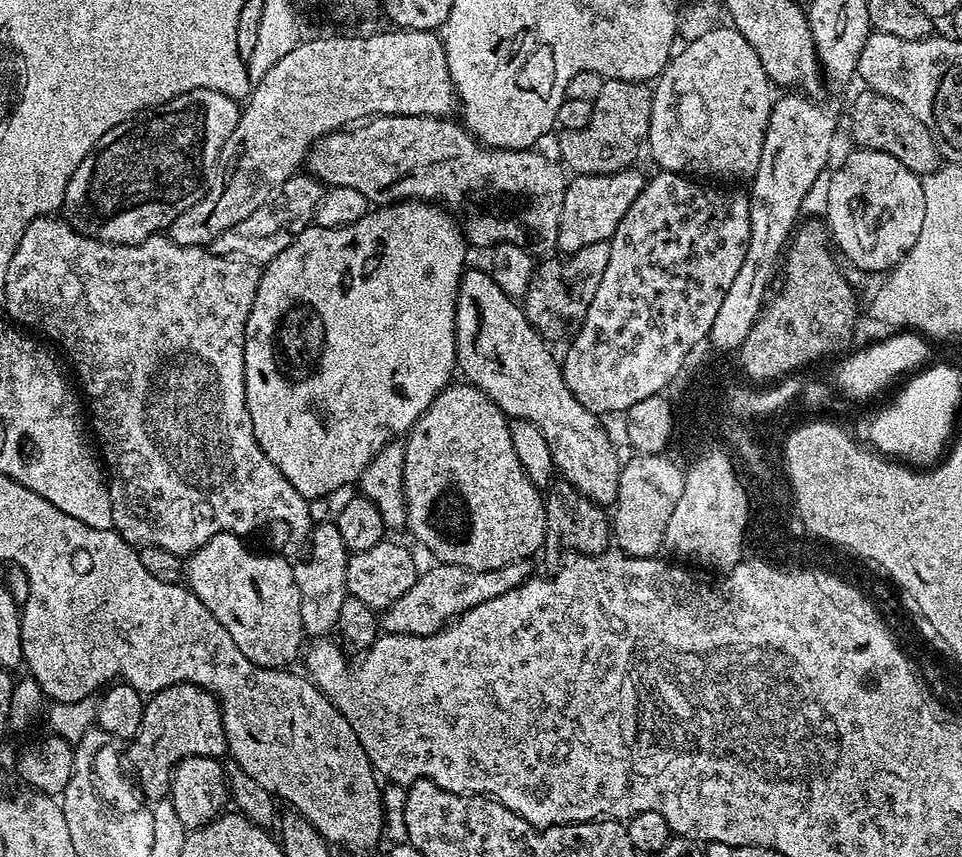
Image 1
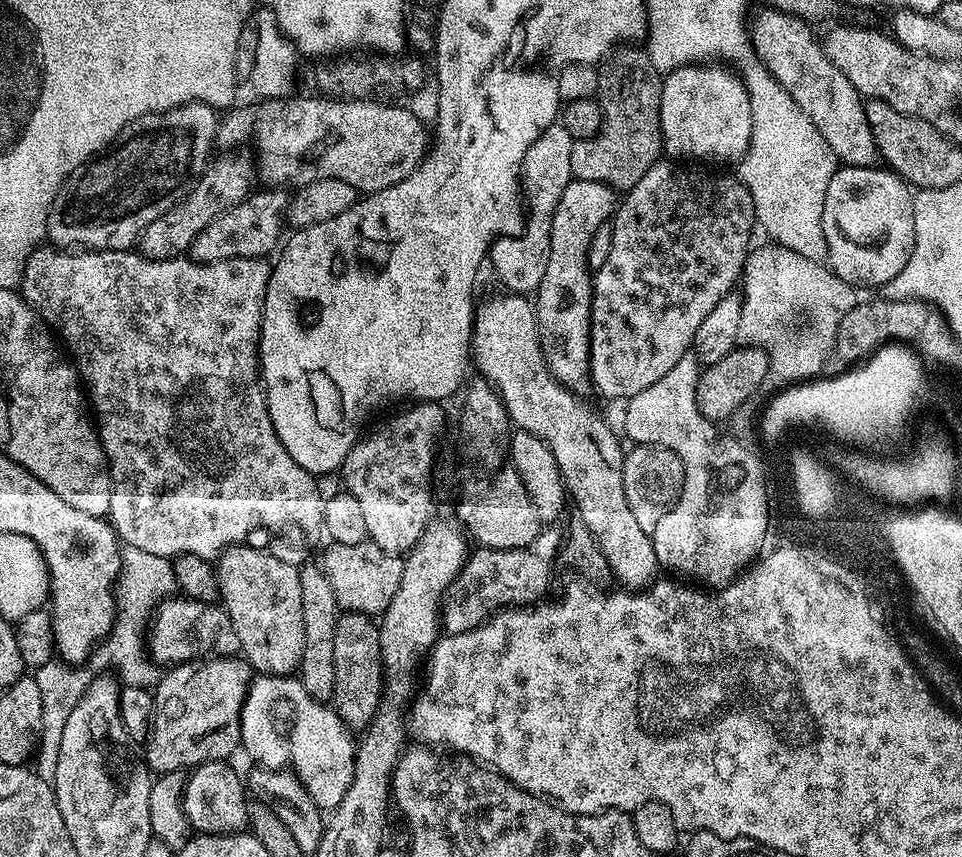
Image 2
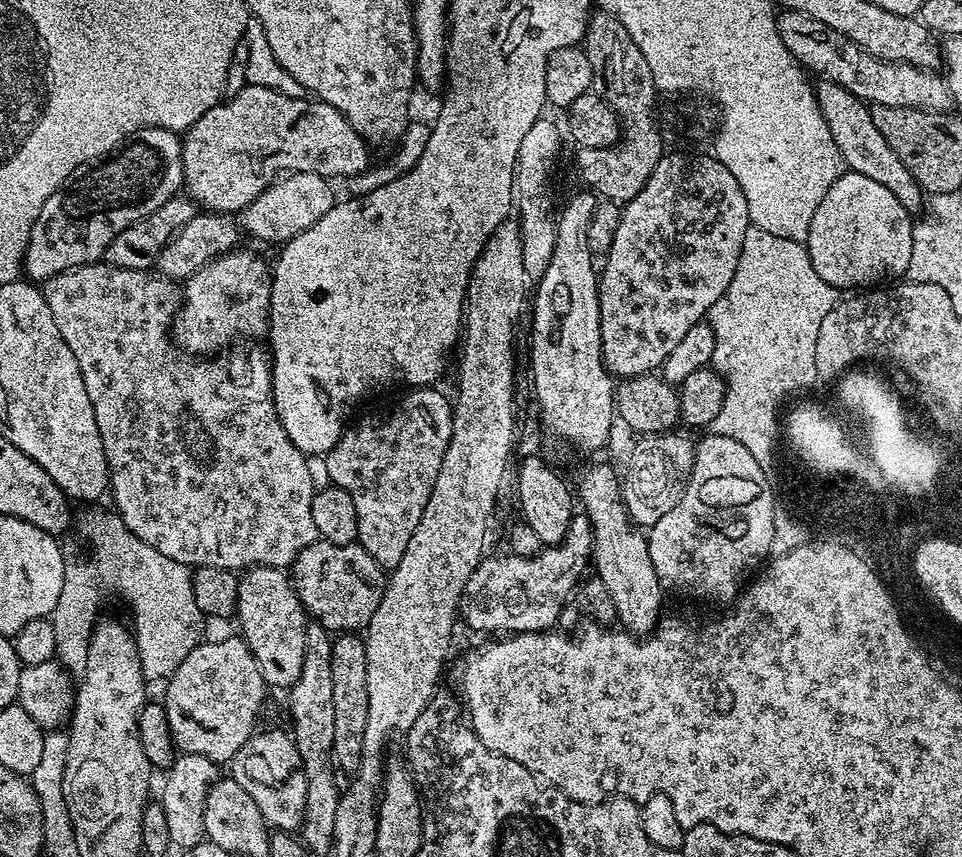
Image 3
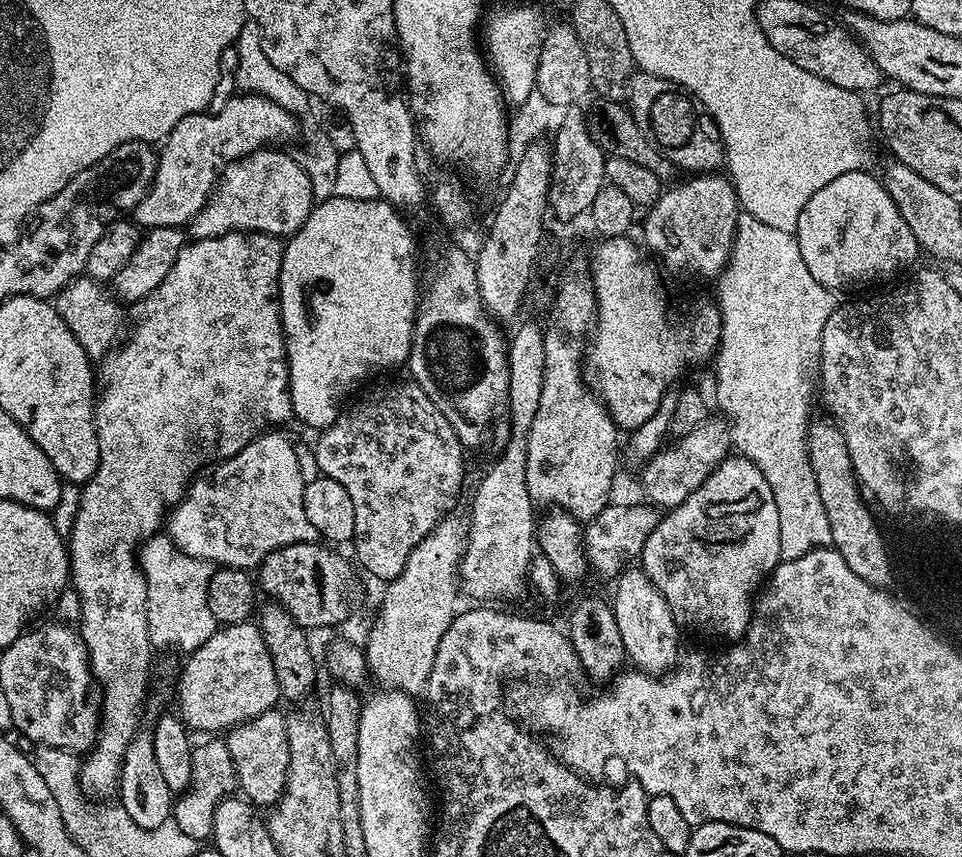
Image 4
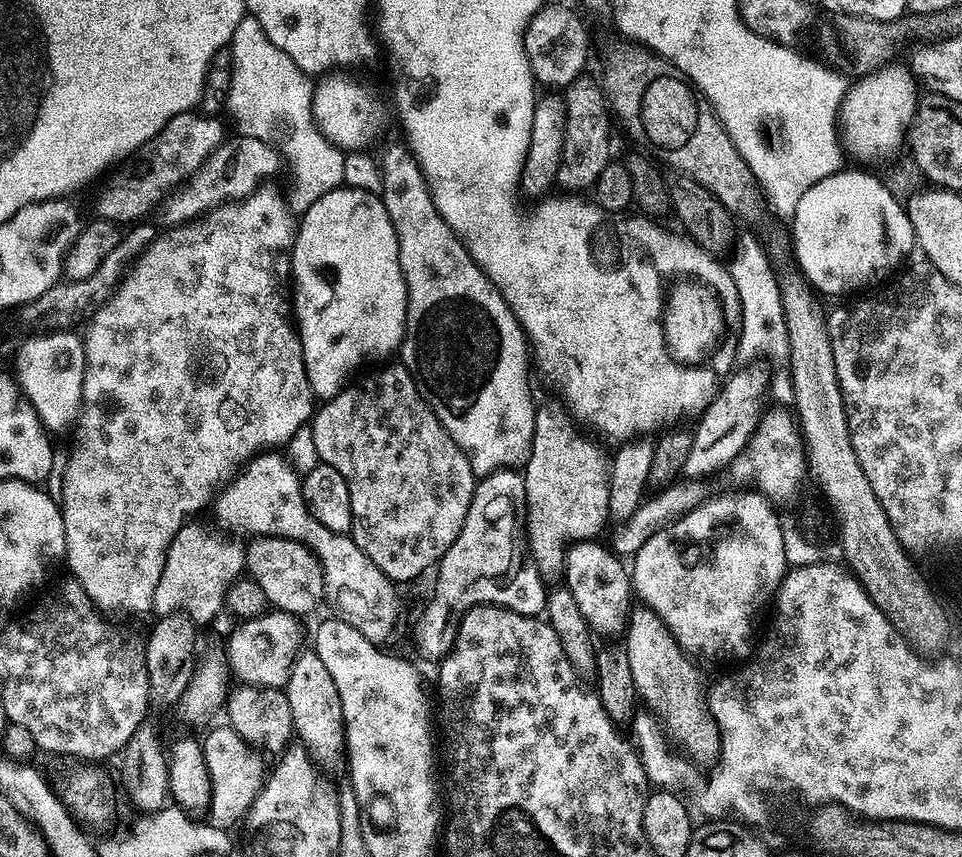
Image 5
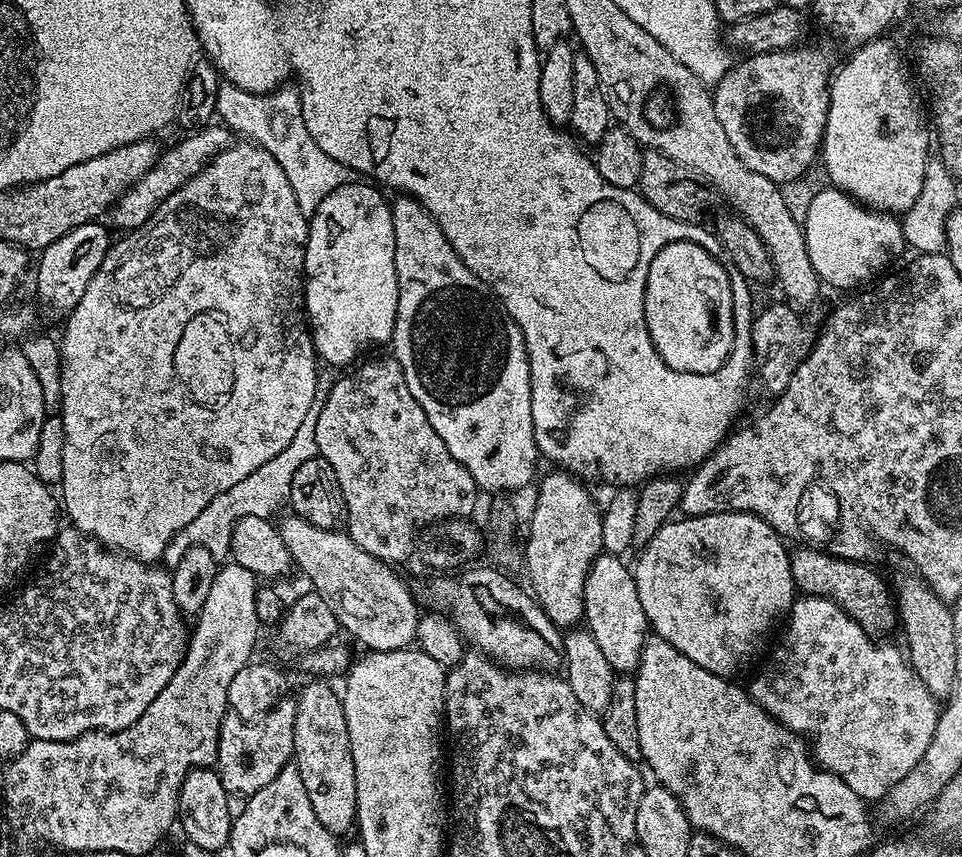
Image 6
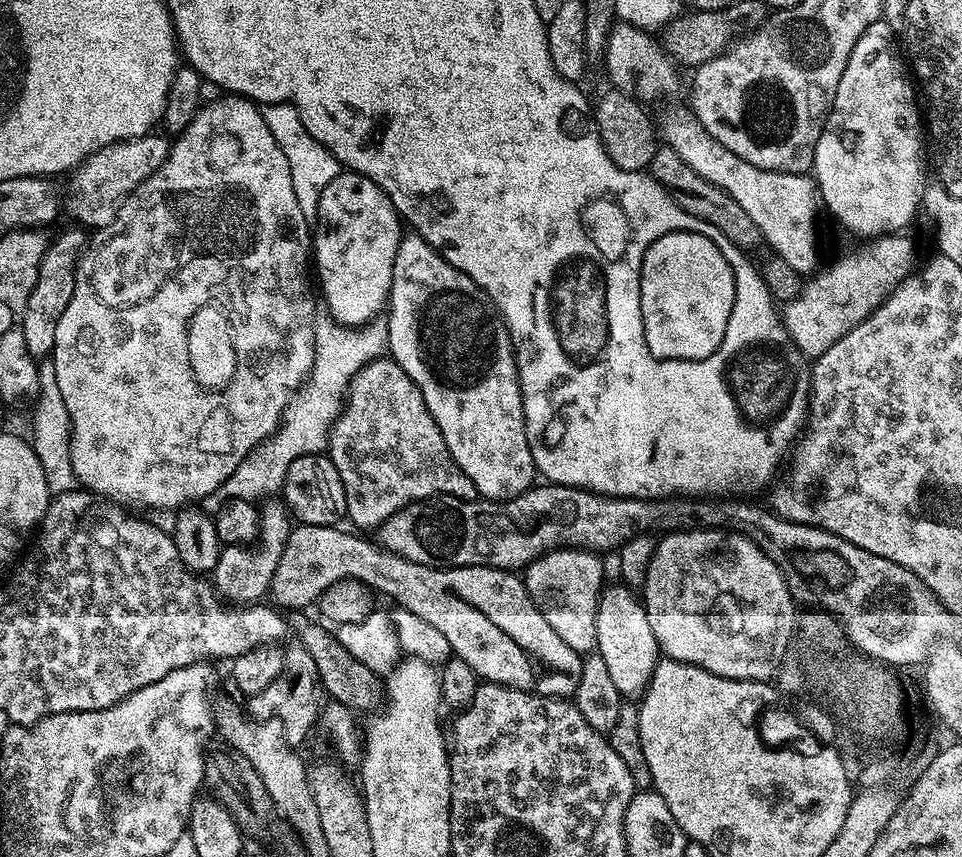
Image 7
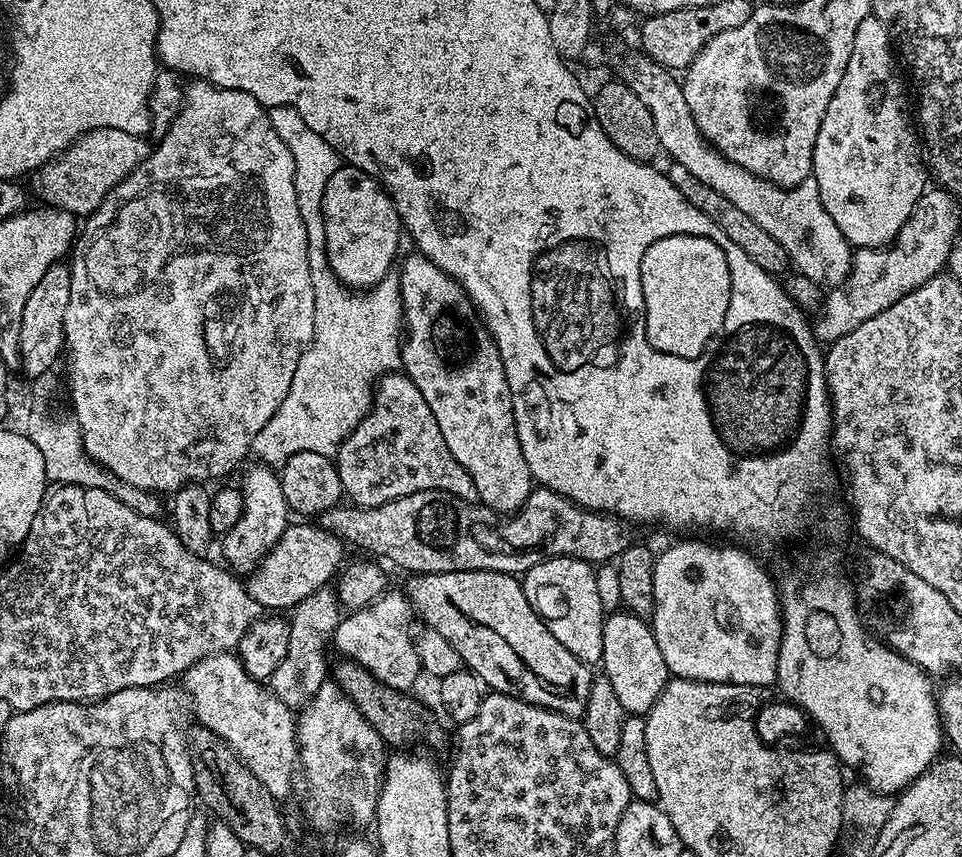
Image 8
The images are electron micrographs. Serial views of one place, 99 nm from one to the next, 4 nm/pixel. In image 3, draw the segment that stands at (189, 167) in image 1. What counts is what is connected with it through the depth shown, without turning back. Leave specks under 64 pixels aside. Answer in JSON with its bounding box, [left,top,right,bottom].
[23,128,184,282]

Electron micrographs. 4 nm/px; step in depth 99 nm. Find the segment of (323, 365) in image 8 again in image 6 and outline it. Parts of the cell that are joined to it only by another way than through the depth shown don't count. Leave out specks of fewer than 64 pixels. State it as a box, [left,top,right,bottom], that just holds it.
[169,82,350,560]

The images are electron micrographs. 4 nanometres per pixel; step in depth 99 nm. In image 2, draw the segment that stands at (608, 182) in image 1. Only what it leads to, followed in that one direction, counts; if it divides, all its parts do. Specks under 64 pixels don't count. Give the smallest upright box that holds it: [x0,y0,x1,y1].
[534,179,618,388]

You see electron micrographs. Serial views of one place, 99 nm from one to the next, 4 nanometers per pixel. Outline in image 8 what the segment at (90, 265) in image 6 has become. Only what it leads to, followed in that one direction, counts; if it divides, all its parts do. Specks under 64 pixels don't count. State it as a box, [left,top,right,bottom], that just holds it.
[19,263,71,378]

